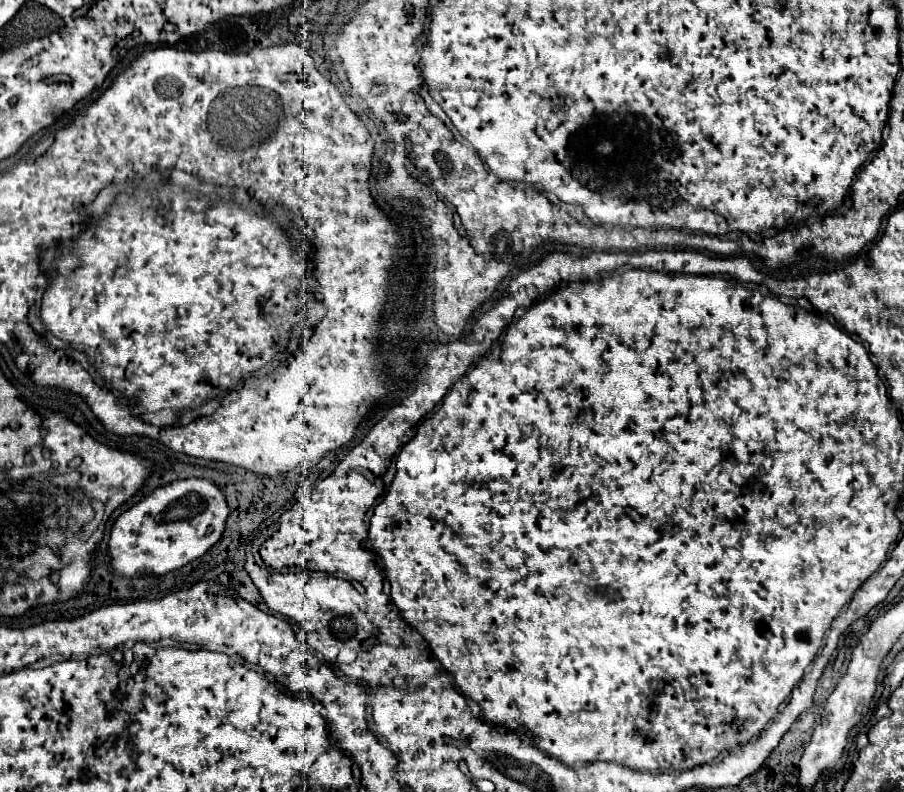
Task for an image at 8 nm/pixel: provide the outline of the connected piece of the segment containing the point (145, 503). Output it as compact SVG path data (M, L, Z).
M189 478L169 482L125 510L111 526L107 544L109 568L115 576L131 578L139 572L163 576L203 556L223 534L229 506L223 492L209 480Z

